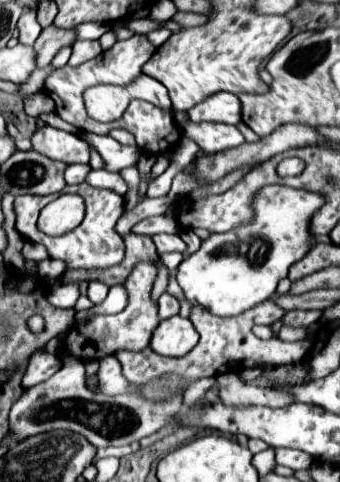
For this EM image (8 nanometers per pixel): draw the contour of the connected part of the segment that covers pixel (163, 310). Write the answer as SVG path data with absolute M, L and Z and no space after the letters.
M162 293L160 299L158 299L158 305L160 305L160 309L158 309L160 319L168 319L168 317L172 317L172 315L176 315L178 309L180 309L176 297L172 297L170 293Z

